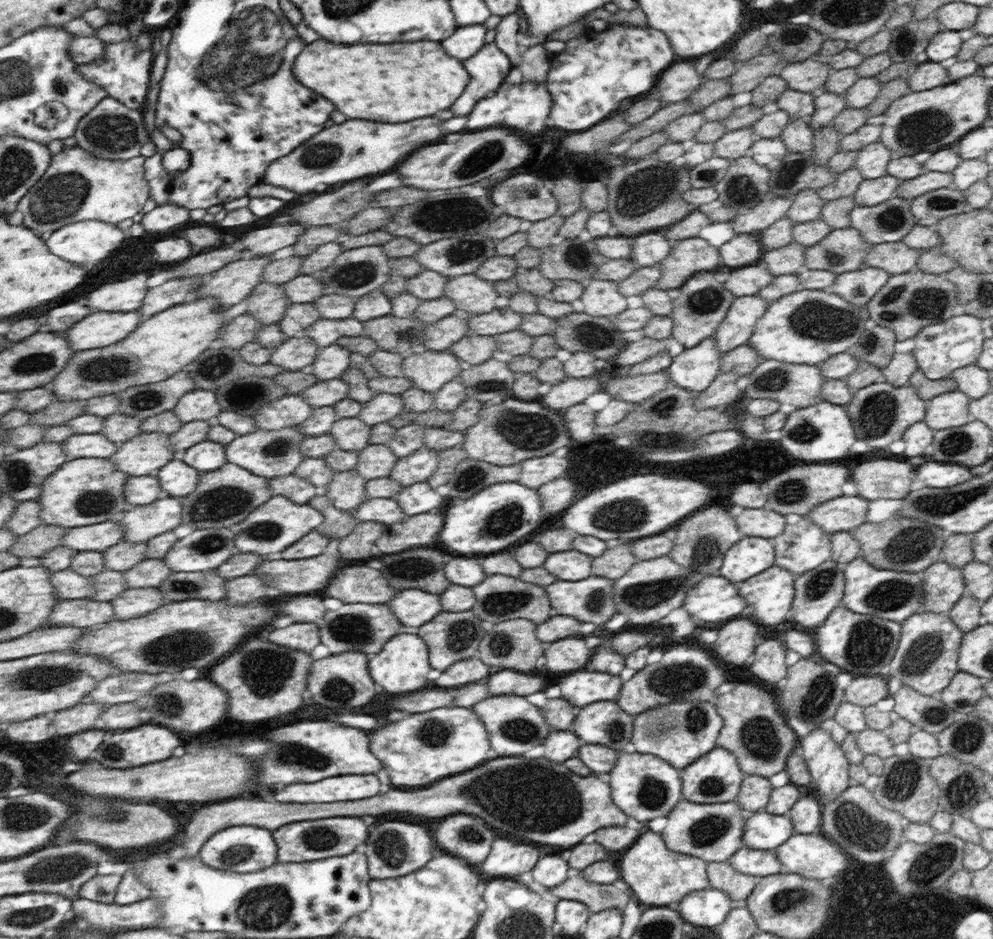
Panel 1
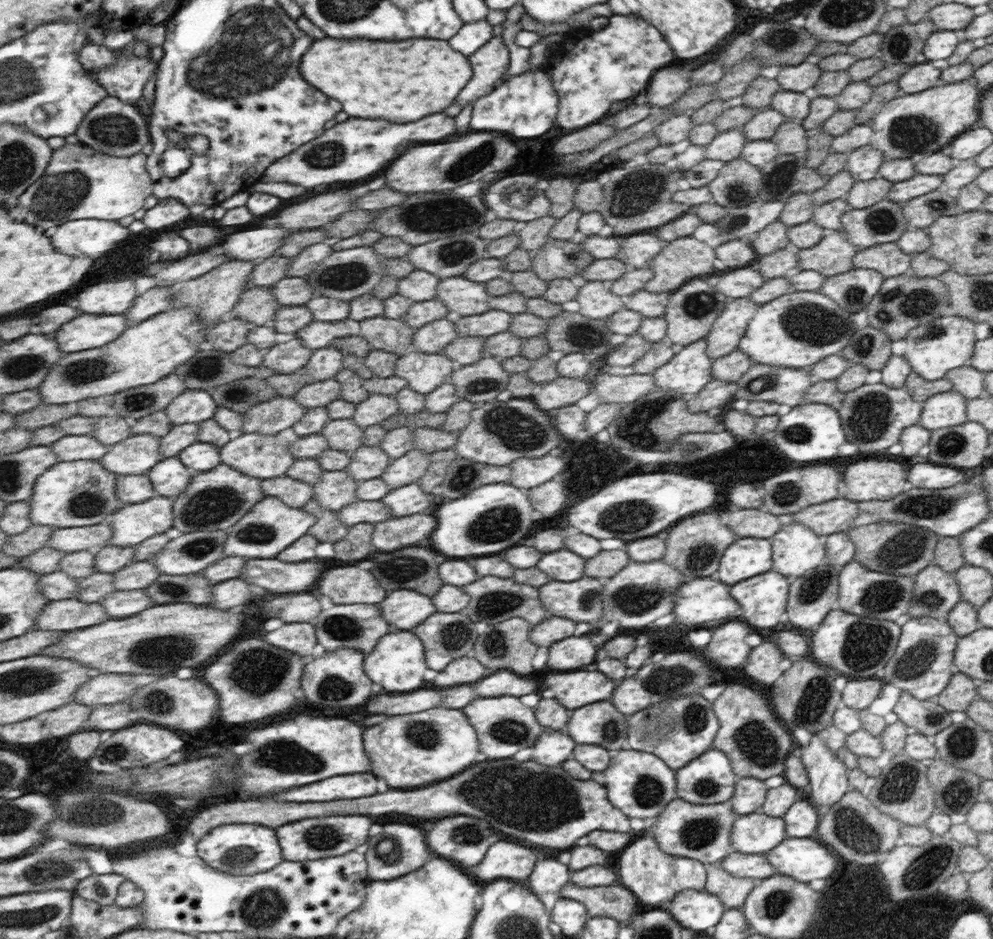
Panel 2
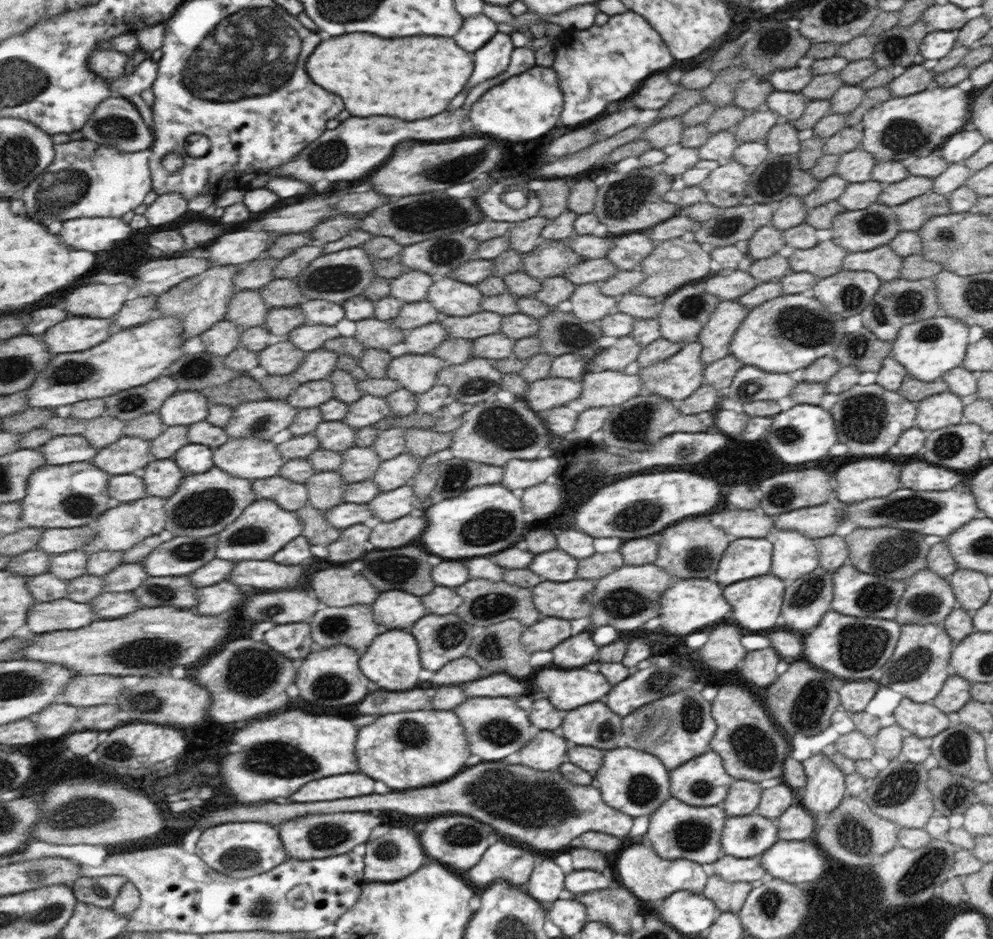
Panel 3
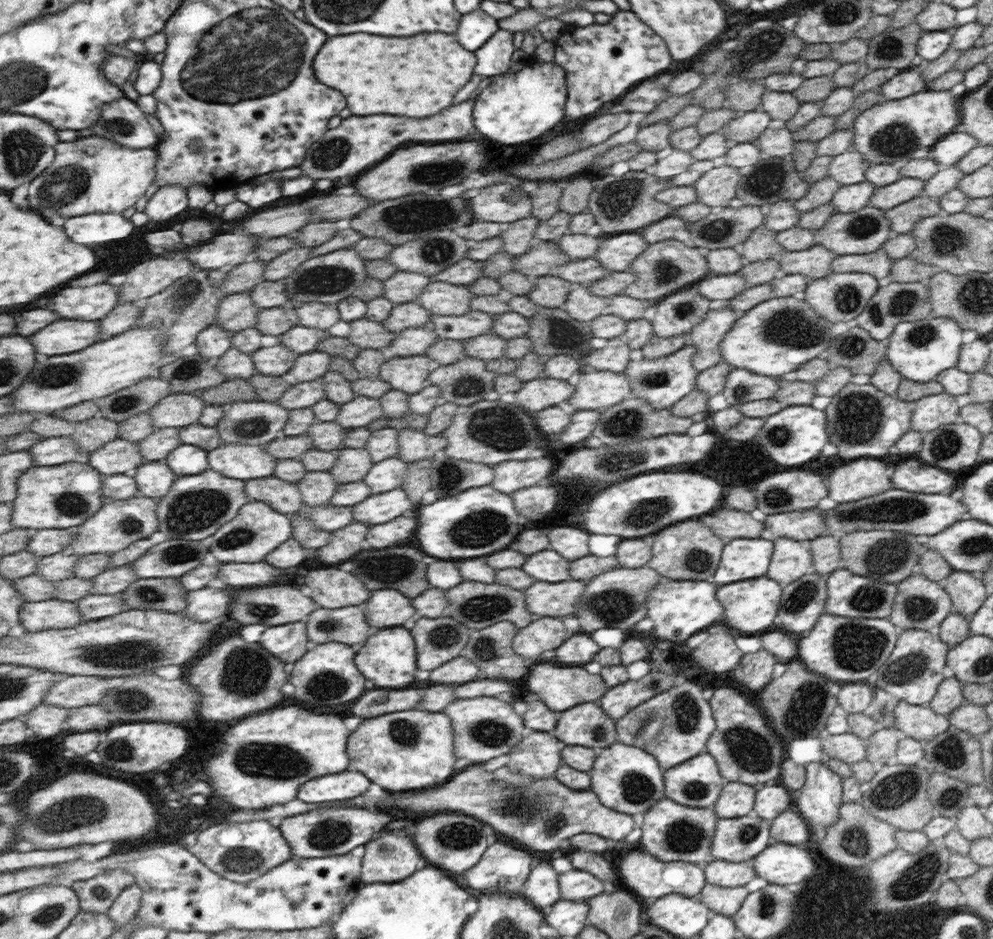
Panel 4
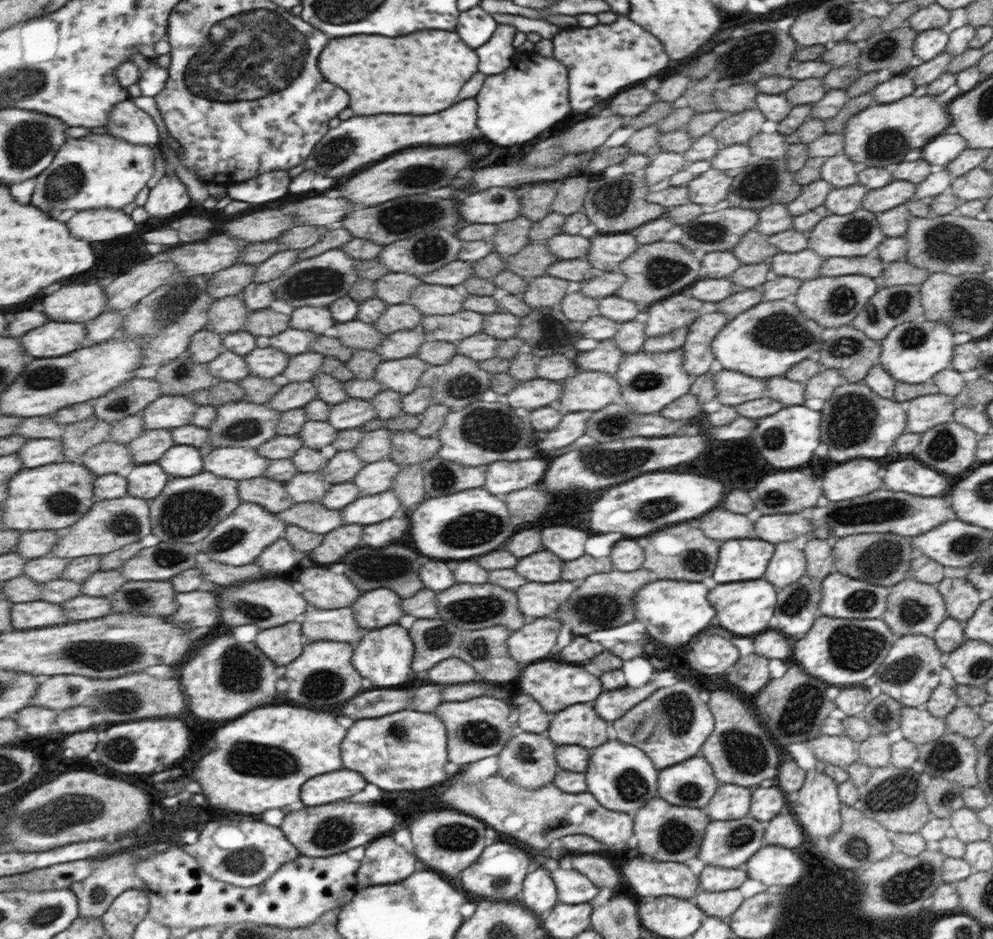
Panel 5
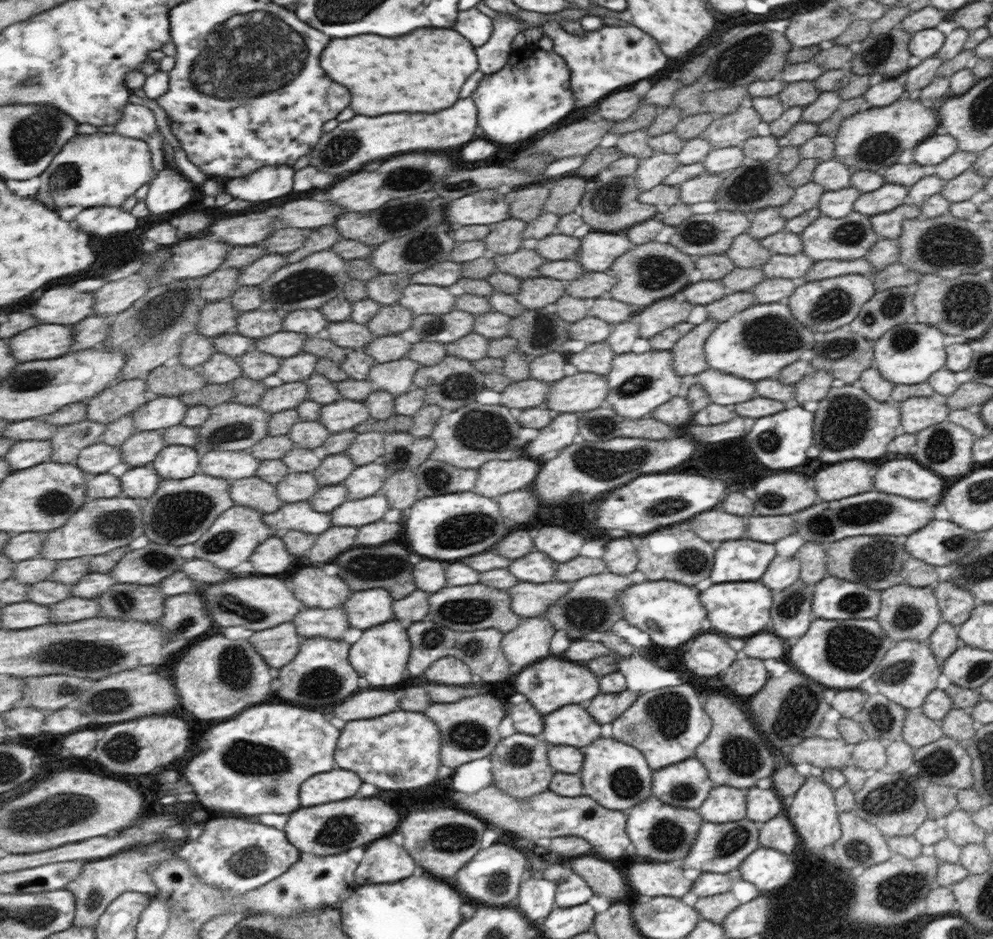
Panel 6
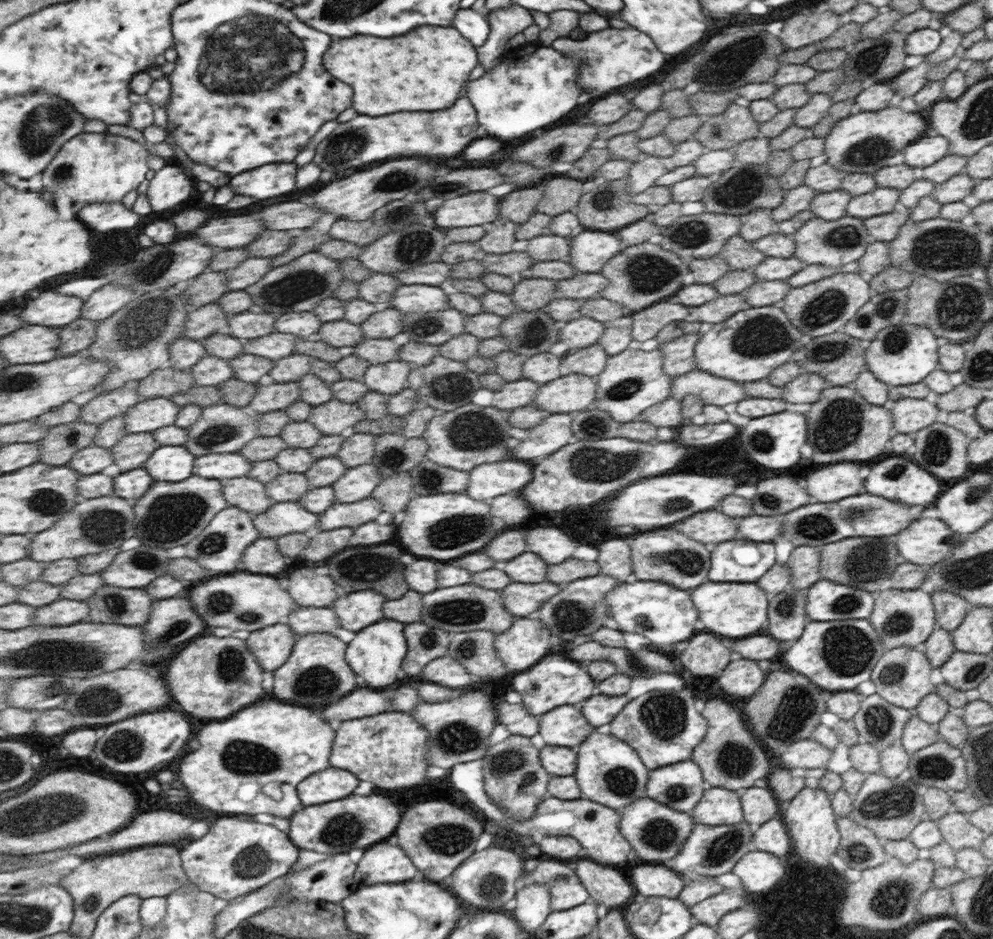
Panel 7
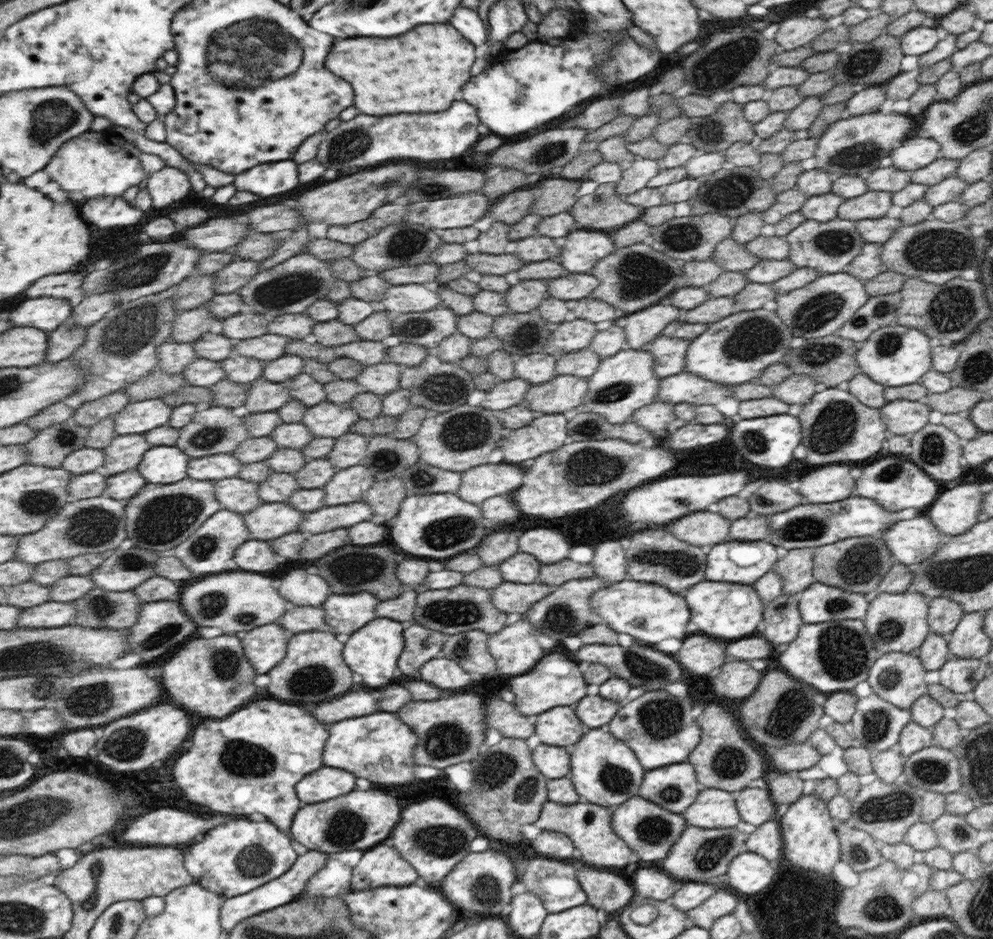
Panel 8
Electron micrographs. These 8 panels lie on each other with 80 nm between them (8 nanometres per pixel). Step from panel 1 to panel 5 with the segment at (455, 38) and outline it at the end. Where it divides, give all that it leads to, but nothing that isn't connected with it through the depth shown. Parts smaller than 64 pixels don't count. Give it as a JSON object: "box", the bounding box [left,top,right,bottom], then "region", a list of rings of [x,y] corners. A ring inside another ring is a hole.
{"box":[457,6,499,50],"region":[[[480,6],[462,12],[460,18],[457,32],[475,50],[489,43],[495,31],[498,30],[499,23],[497,23],[497,20],[493,18],[490,12]]]}

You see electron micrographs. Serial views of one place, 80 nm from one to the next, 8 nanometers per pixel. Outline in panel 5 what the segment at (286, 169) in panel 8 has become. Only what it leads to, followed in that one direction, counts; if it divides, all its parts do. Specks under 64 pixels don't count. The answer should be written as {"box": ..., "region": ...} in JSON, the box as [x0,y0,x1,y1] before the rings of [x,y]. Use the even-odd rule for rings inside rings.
{"box":[229,170,291,204],"region":[[[287,170],[271,171],[255,176],[255,180],[245,180],[229,186],[229,196],[249,204],[267,204],[287,196],[289,184],[291,176]]]}

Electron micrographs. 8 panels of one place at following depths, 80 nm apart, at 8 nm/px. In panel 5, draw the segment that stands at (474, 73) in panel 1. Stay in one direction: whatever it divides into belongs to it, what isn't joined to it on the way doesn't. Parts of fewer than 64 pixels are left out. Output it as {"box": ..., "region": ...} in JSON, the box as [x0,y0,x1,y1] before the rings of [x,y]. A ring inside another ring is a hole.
{"box":[476,23,518,74],"region":[[[499,23],[490,42],[476,50],[480,56],[479,70],[483,74],[501,74],[513,64],[514,58],[518,56],[514,46],[517,33],[515,26]]]}

